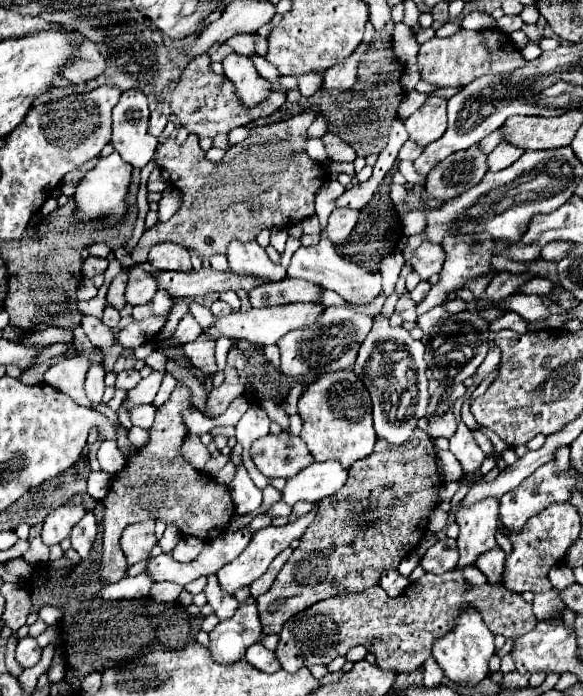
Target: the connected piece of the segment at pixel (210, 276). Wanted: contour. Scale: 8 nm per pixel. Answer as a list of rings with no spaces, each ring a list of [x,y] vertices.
[[[201,269],[201,271],[159,271],[153,273],[153,279],[157,281],[157,287],[161,291],[167,291],[171,297],[203,297],[207,293],[221,293],[221,291],[237,291],[237,289],[251,289],[251,285],[259,285],[263,281],[251,281],[251,277],[235,277],[235,273],[219,273],[213,269]]]

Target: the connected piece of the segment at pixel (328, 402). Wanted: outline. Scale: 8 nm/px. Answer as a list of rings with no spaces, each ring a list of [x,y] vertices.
[[[353,371],[321,375],[315,383],[311,383],[299,397],[299,415],[303,419],[301,439],[305,441],[315,461],[337,459],[345,469],[349,469],[355,461],[373,453],[377,435],[373,429],[371,399],[369,391]]]

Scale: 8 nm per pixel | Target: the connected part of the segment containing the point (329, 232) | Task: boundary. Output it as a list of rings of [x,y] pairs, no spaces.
[[[335,209],[331,213],[325,229],[325,235],[331,239],[331,243],[343,243],[349,237],[357,223],[357,215],[359,213],[353,209]]]

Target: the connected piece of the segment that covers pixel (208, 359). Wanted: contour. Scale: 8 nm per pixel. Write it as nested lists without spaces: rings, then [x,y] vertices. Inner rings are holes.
[[[199,335],[197,341],[193,343],[185,343],[181,345],[183,353],[189,357],[189,361],[203,373],[215,373],[217,365],[215,365],[215,343],[209,337]]]

